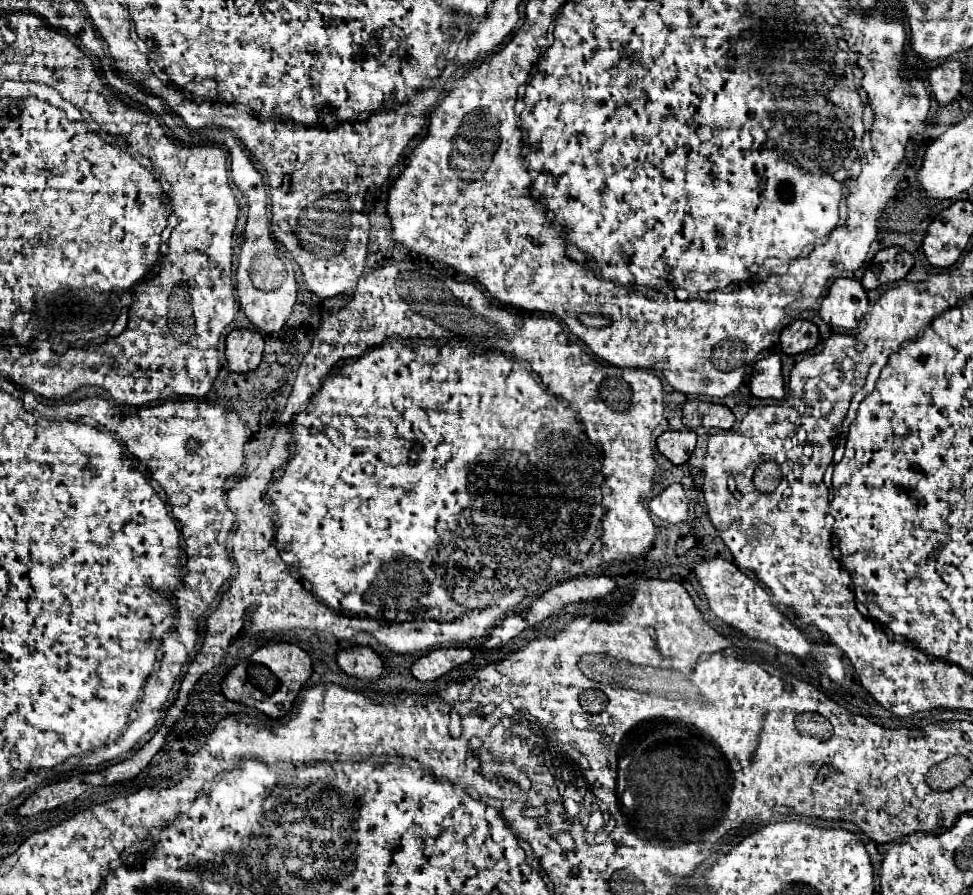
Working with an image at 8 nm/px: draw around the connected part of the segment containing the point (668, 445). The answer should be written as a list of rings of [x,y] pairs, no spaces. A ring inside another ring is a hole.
[[[690,429],[684,431],[666,431],[656,439],[658,451],[670,459],[674,465],[682,465],[690,459],[694,445],[696,445],[696,433]]]

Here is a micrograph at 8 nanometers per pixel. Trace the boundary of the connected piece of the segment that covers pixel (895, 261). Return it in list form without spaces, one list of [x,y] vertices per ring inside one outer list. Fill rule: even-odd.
[[[886,247],[886,249],[878,251],[876,257],[872,259],[872,263],[868,265],[868,269],[862,277],[862,285],[866,289],[876,289],[880,285],[900,281],[908,275],[912,265],[914,265],[914,257],[910,253],[906,253],[906,249]]]

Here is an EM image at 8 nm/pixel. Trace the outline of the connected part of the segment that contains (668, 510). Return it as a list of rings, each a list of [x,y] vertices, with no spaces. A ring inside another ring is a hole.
[[[680,483],[668,485],[658,497],[650,499],[650,511],[668,521],[668,523],[682,523],[688,519],[688,495]]]

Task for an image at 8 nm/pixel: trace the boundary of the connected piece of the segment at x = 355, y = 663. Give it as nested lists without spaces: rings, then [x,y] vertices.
[[[352,647],[338,651],[336,661],[346,675],[362,681],[378,681],[384,671],[382,659],[370,647]]]

